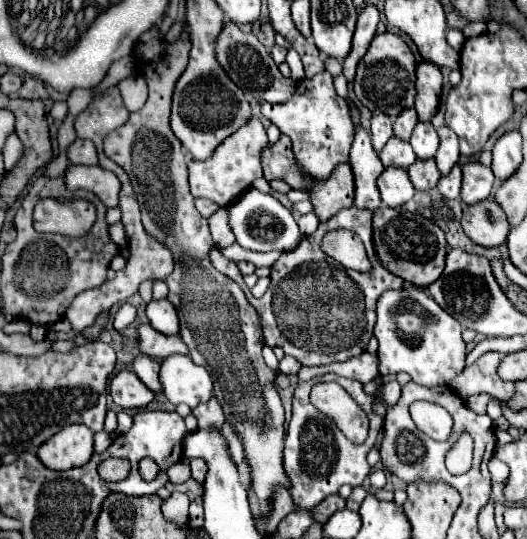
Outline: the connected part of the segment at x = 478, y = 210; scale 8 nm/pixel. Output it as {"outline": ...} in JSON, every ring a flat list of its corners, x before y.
{"outline":[[483,200,479,204,465,206,461,226,475,244,485,248,501,246,511,230,505,212,495,200]]}

